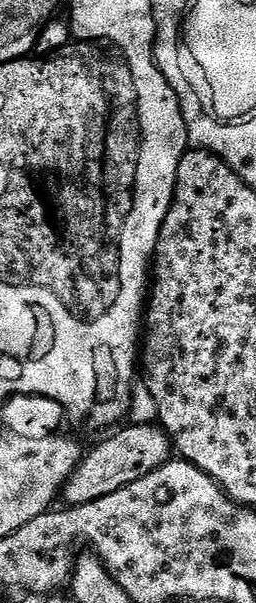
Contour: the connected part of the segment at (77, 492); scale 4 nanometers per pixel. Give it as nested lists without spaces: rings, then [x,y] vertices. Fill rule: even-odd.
[[[128,425],[114,429],[110,433],[114,433],[110,438],[103,439],[90,454],[88,451],[82,457],[73,475],[65,481],[63,502],[65,498],[66,507],[82,506],[91,504],[95,500],[103,500],[103,496],[111,496],[111,492],[119,492],[119,488],[127,488],[127,484],[135,484],[135,480],[143,480],[143,476],[155,472],[170,461],[174,453],[173,441],[160,425]]]

